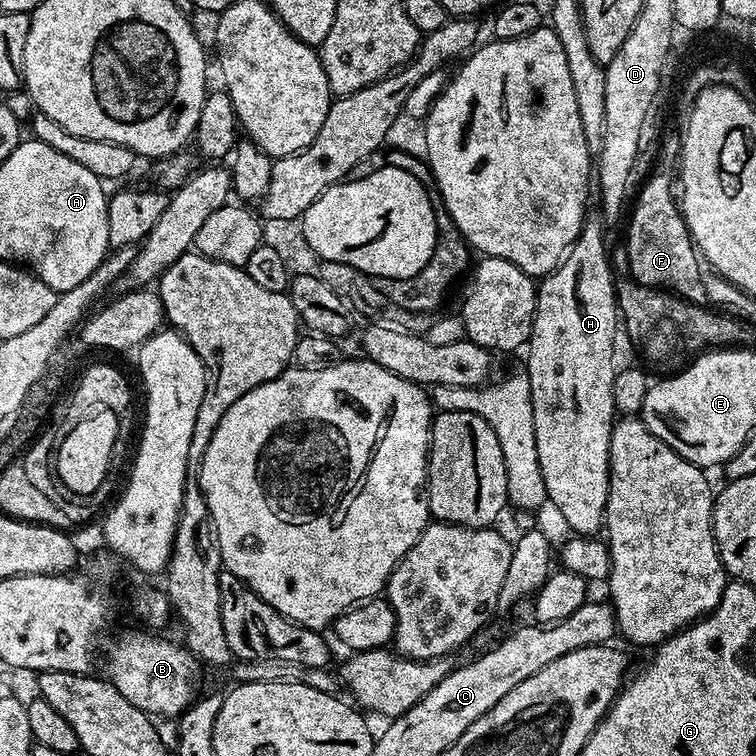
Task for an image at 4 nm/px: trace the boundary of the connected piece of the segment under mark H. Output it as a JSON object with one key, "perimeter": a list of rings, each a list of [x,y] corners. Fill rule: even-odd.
{"perimeter":[[[585,219],[584,228],[580,237],[572,243],[567,256],[560,261],[549,276],[539,281],[536,289],[536,313],[532,323],[532,336],[528,339],[526,353],[528,352],[528,368],[526,375],[530,382],[530,394],[534,406],[534,442],[538,442],[538,466],[542,466],[542,482],[546,482],[546,494],[550,504],[560,511],[560,516],[572,527],[571,531],[578,536],[595,537],[596,531],[601,531],[604,522],[604,507],[608,505],[608,451],[610,450],[610,434],[614,417],[617,415],[614,402],[614,380],[616,373],[611,361],[611,352],[615,350],[618,330],[618,312],[616,316],[616,284],[612,281],[612,268],[608,265],[608,248],[604,245],[605,225],[599,219]]]}

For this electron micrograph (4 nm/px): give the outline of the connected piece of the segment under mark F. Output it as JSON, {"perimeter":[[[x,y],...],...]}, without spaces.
{"perimeter":[[[662,168],[641,190],[628,228],[628,266],[641,287],[654,289],[668,286],[677,297],[694,306],[707,303],[706,292],[702,287],[701,261],[691,237],[691,232],[683,218],[679,205],[672,196],[674,174]]]}

